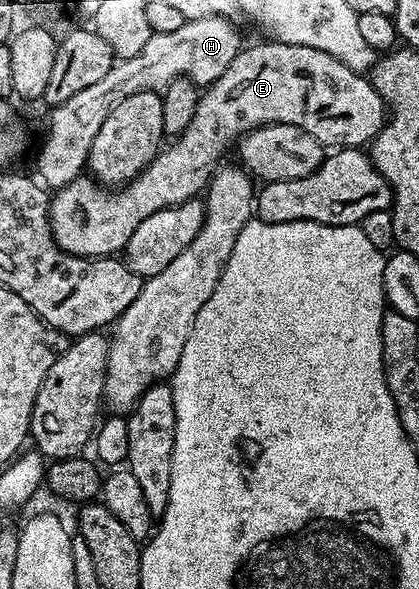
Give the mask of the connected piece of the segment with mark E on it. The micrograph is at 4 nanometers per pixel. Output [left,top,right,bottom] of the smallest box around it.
[49,41,387,259]

